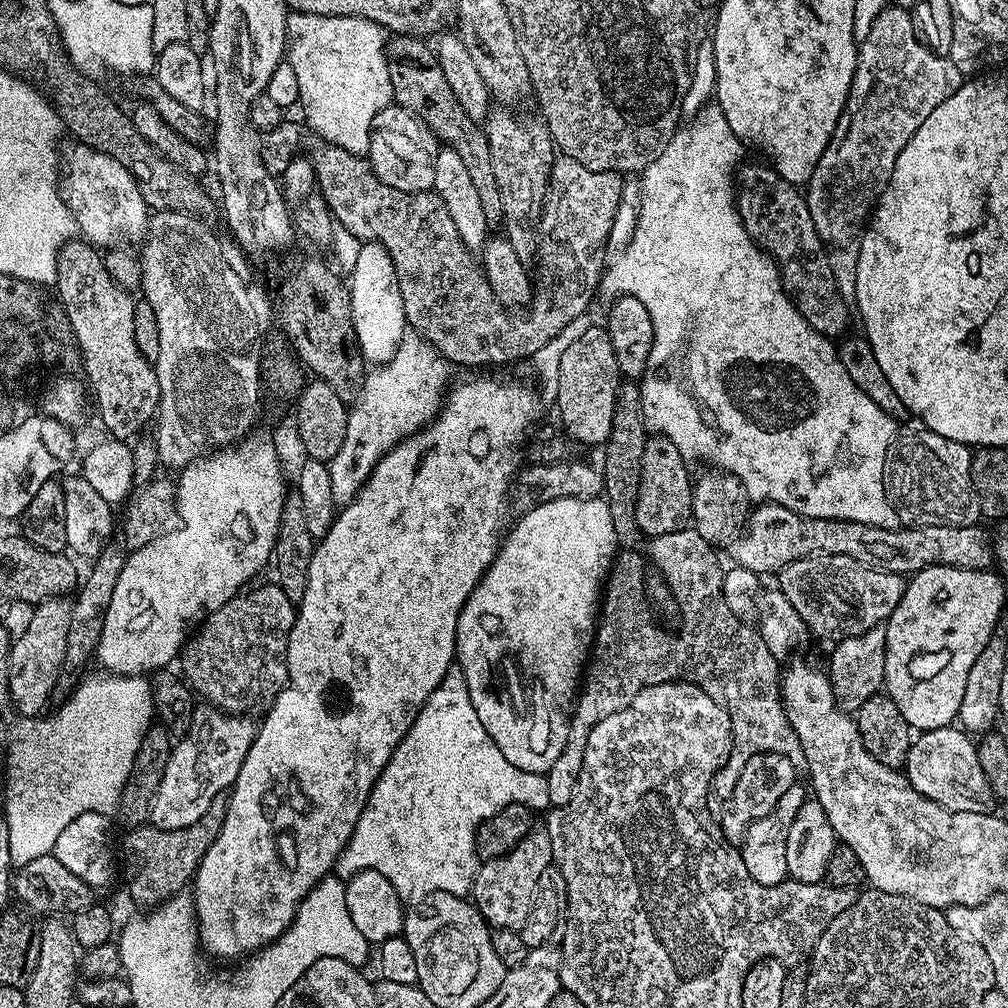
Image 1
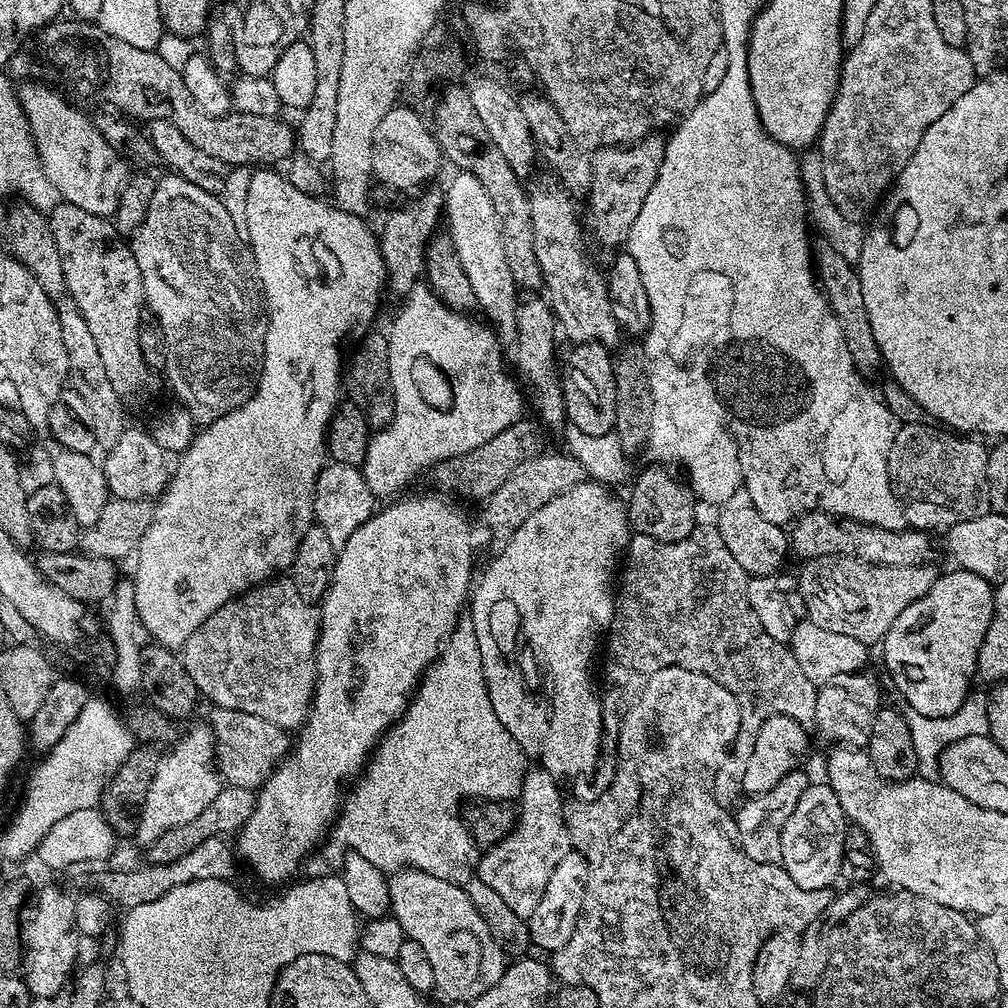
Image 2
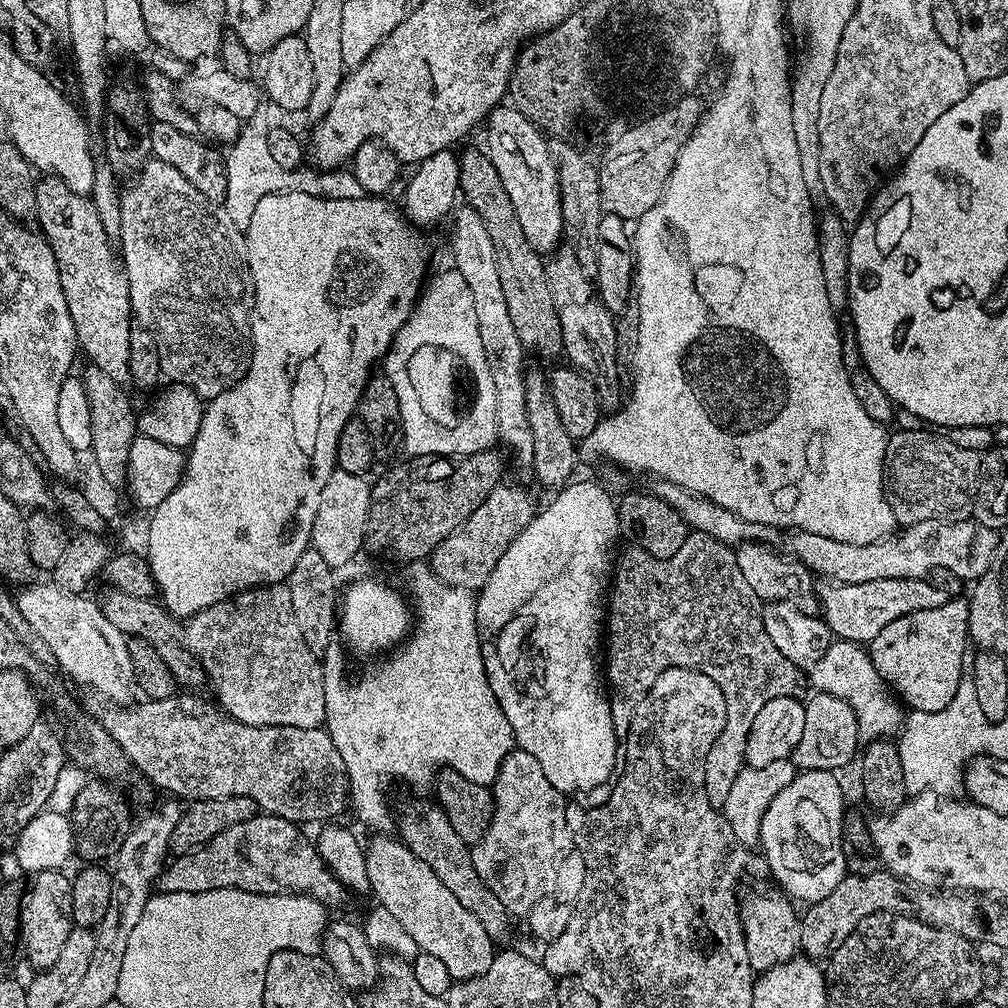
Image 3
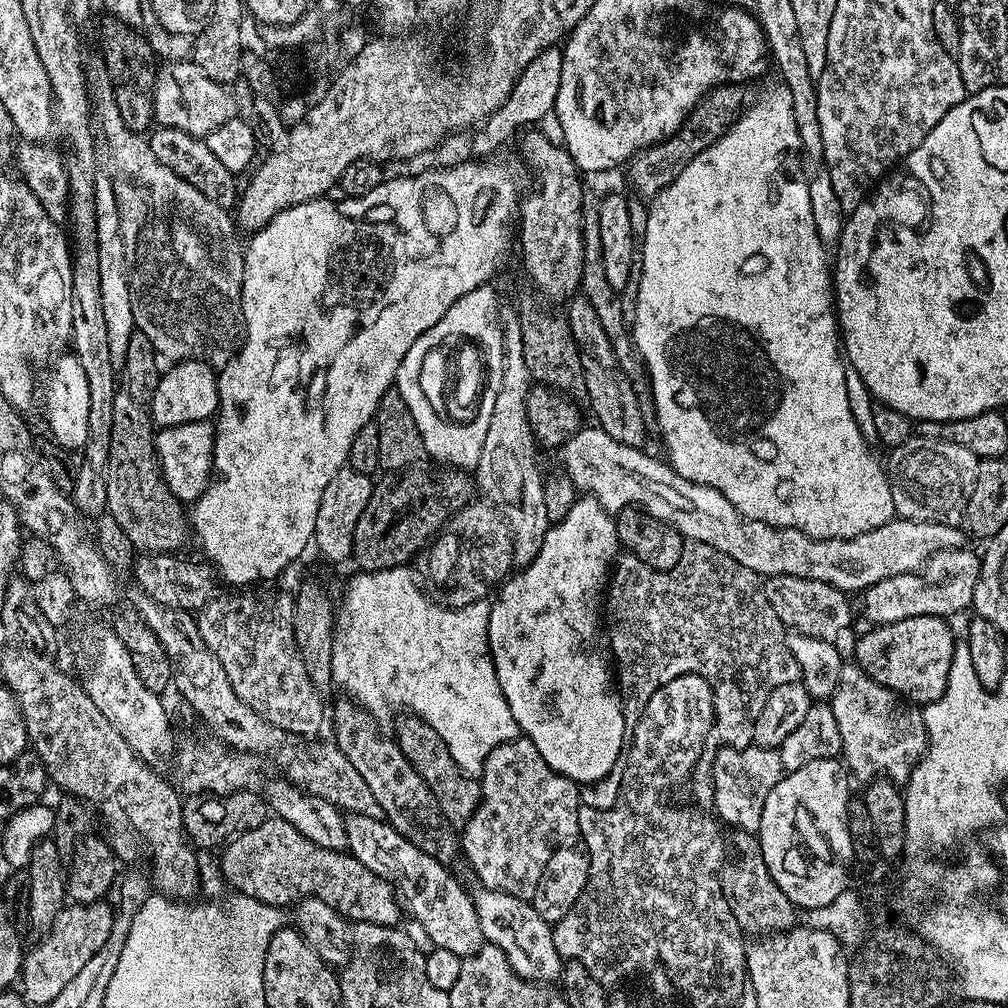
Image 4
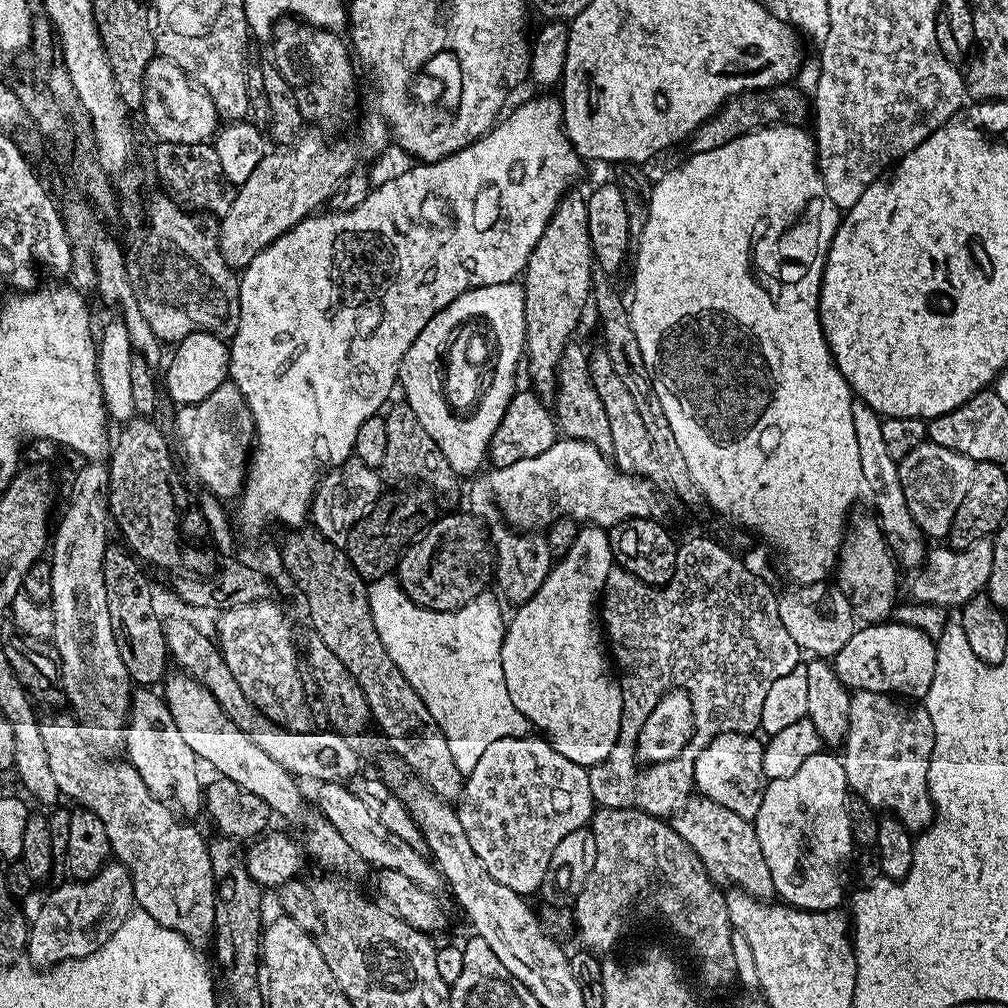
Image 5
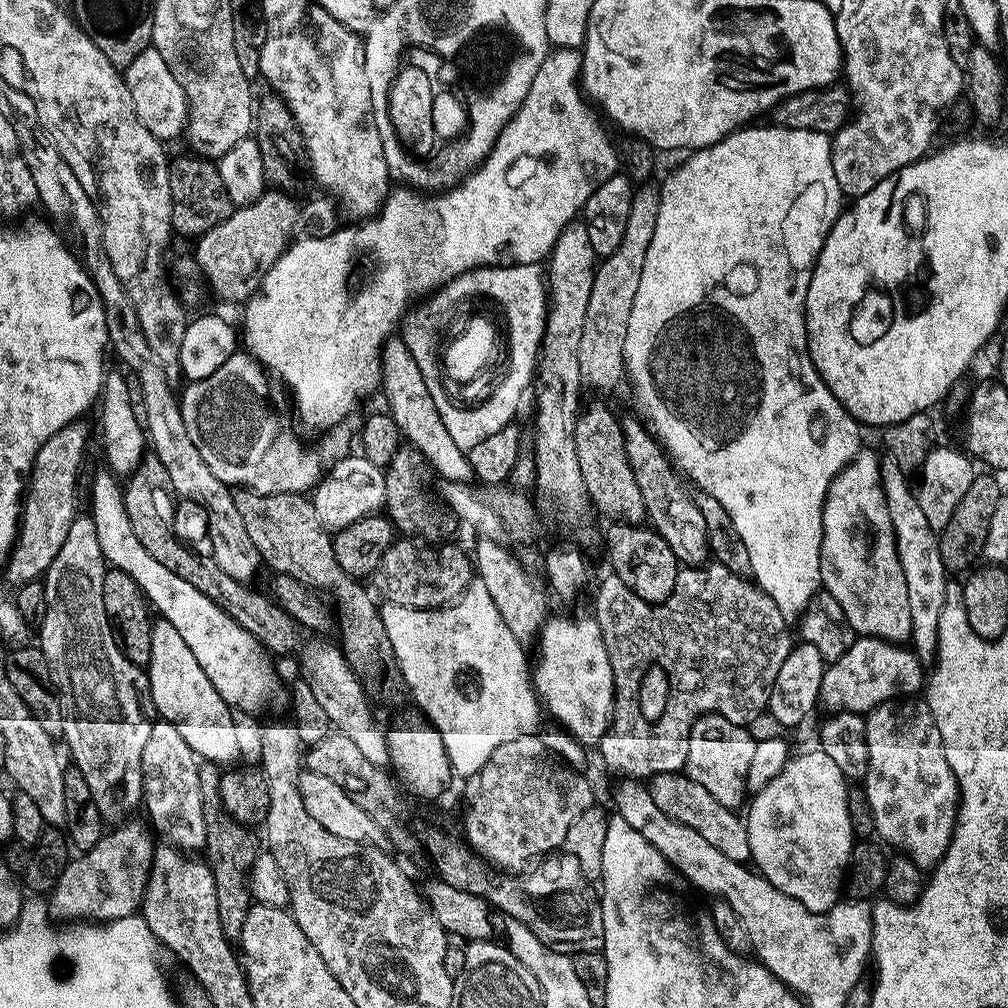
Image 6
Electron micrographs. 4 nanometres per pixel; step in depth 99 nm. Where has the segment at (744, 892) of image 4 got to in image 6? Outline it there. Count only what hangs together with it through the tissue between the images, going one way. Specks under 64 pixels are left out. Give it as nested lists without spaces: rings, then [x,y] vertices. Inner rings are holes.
[[[672,772],[653,776],[647,787],[648,793],[654,798],[654,803],[658,805],[658,810],[662,810],[662,814],[702,834],[702,838],[706,838],[710,846],[722,850],[726,858],[741,862],[751,861],[750,838],[745,817],[739,811],[722,806],[722,802],[718,802],[718,798],[714,798],[714,794],[706,790],[706,786],[698,786],[698,782],[694,782],[686,774]]]

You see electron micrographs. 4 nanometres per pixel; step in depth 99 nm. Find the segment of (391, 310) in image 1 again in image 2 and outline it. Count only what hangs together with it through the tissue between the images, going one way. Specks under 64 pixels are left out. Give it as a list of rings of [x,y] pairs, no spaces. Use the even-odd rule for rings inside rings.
[[[436,191],[422,196],[400,210],[392,211],[386,218],[382,234],[378,236],[378,252],[386,275],[386,284],[396,294],[410,291],[416,278],[423,273],[426,266],[426,252],[423,252],[443,207],[443,195]]]

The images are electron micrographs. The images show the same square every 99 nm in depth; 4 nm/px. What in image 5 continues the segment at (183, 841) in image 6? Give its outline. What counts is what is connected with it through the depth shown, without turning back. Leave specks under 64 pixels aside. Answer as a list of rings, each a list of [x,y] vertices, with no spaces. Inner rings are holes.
[[[136,690],[132,693],[132,706],[122,733],[128,747],[127,763],[133,764],[138,774],[142,774],[142,782],[146,782],[150,794],[165,801],[181,817],[196,818],[192,816],[202,812],[202,783],[196,773],[198,759],[182,739],[165,701],[152,692],[155,691]]]

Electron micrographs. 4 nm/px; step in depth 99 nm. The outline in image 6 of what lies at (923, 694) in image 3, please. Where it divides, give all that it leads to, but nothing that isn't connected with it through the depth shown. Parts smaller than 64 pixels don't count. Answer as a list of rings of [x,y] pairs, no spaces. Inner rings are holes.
[[[860,636],[838,658],[824,670],[820,687],[819,703],[833,712],[858,712],[867,714],[879,704],[895,701],[897,697],[912,698],[925,687],[926,668],[921,664],[911,647],[892,644],[873,636]]]

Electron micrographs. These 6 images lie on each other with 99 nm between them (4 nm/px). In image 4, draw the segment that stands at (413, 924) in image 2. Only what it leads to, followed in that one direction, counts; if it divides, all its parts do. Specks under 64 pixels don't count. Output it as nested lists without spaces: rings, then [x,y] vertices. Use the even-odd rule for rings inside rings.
[[[348,814],[344,820],[347,851],[358,858],[366,870],[372,870],[395,888],[397,897],[402,901],[403,911],[407,915],[409,912],[408,916],[413,921],[425,927],[435,947],[450,950],[450,954],[458,954],[463,958],[472,956],[485,944],[469,889],[464,889],[448,873],[449,869],[445,865],[430,858],[430,854],[418,850],[414,842],[406,842],[406,838],[402,838],[402,834],[391,828],[385,819],[375,820],[362,814]]]

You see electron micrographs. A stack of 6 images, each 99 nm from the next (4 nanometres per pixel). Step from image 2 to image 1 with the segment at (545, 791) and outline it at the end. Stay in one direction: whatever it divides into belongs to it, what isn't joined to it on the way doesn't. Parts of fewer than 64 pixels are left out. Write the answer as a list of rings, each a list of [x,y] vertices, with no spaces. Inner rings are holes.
[[[533,830],[497,860],[486,860],[476,869],[476,881],[472,884],[471,903],[484,915],[484,921],[496,930],[519,930],[523,928],[536,899],[536,888],[544,872],[552,864],[552,847],[547,831]]]

